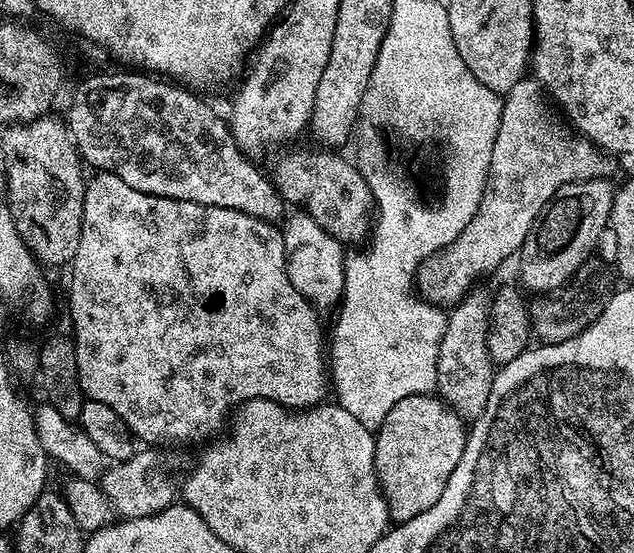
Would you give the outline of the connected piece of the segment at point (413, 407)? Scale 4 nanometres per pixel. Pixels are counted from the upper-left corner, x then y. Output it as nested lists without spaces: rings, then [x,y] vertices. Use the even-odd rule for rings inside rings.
[[[433,394],[407,396],[387,412],[375,431],[375,472],[387,500],[389,517],[400,524],[427,512],[443,496],[451,472],[465,451],[467,424]]]

